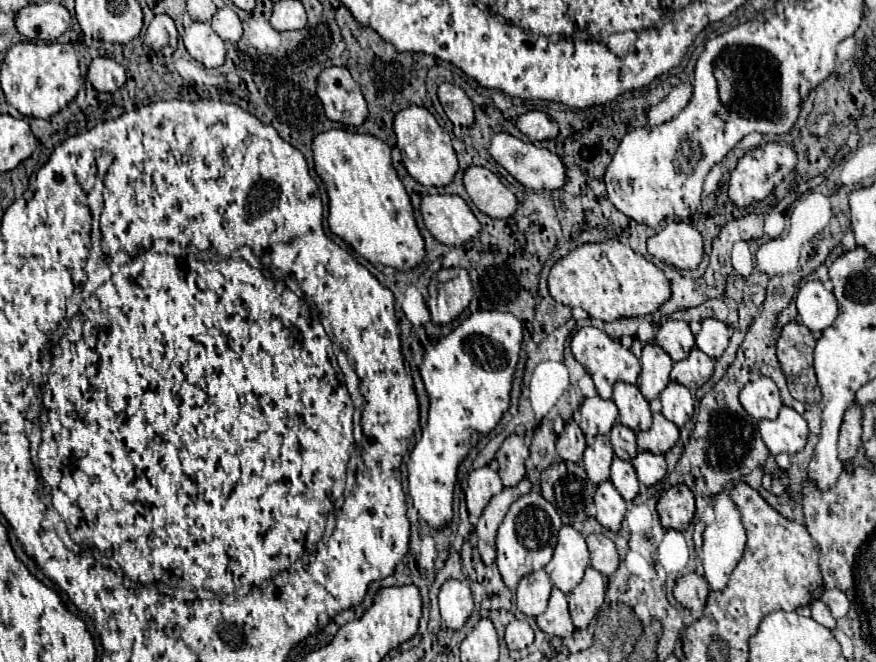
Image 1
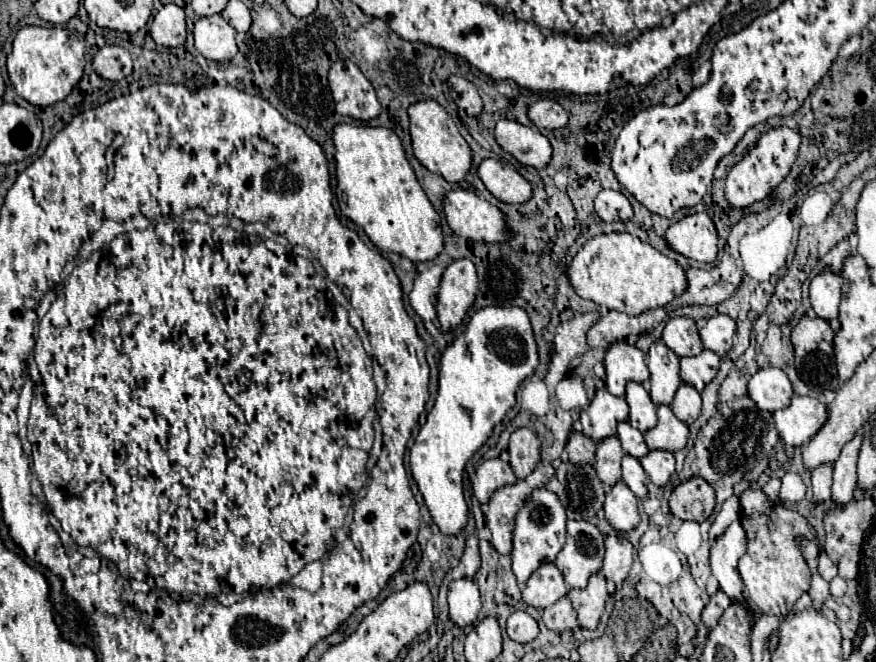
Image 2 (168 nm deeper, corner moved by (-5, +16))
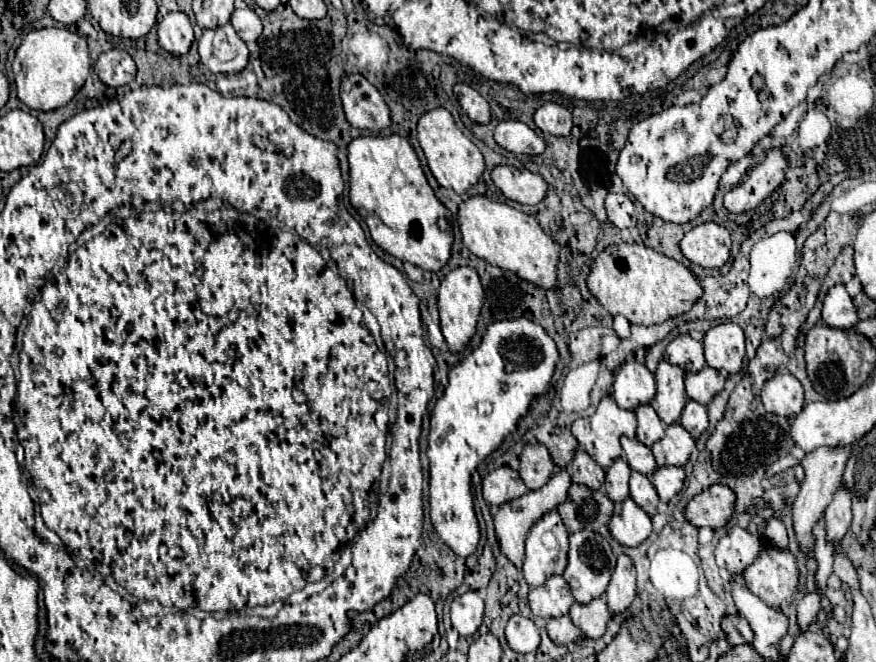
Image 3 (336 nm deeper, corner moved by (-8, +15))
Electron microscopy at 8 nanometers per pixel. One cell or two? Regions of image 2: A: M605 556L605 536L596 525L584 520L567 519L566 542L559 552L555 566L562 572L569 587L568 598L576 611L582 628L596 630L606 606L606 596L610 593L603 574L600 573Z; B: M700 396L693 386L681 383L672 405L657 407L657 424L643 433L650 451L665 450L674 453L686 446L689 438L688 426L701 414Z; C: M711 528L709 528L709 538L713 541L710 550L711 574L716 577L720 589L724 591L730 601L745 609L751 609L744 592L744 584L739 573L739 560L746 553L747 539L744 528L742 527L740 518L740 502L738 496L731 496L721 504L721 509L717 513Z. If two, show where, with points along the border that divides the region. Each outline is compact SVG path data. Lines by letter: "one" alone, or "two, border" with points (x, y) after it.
A: two, border (599, 573), (595, 573), (588, 580), (585, 587), (569, 589)
B: two, border (670, 405), (671, 411), (688, 425)
C: two, border (738, 520), (736, 519), (720, 537), (713, 541)

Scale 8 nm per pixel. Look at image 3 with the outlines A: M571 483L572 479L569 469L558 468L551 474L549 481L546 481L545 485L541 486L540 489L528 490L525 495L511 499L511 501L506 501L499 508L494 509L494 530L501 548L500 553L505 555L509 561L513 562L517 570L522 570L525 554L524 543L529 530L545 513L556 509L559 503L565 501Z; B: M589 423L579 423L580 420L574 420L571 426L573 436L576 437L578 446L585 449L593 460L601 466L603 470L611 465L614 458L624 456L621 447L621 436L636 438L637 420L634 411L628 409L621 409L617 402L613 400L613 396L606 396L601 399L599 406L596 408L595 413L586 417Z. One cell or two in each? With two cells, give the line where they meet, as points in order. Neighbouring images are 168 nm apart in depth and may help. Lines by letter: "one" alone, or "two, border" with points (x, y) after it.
A: one
B: one

